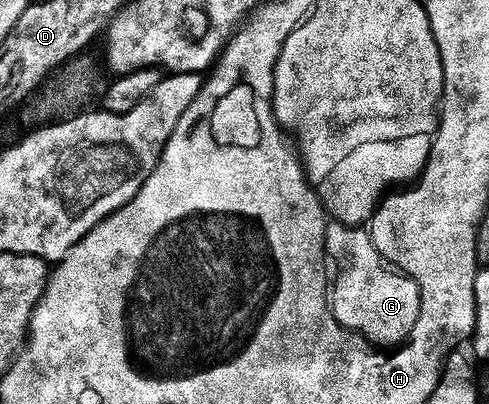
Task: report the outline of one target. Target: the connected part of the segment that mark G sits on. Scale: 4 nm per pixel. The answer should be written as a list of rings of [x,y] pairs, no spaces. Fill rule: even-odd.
[[[335,220],[325,225],[325,255],[336,266],[336,276],[334,272],[330,288],[329,308],[335,318],[364,330],[374,340],[380,340],[384,348],[392,348],[404,342],[404,332],[413,329],[420,309],[419,298],[416,298],[416,290],[410,282],[386,272],[384,264],[380,262],[381,253],[366,240],[369,234],[363,227],[348,226]]]

